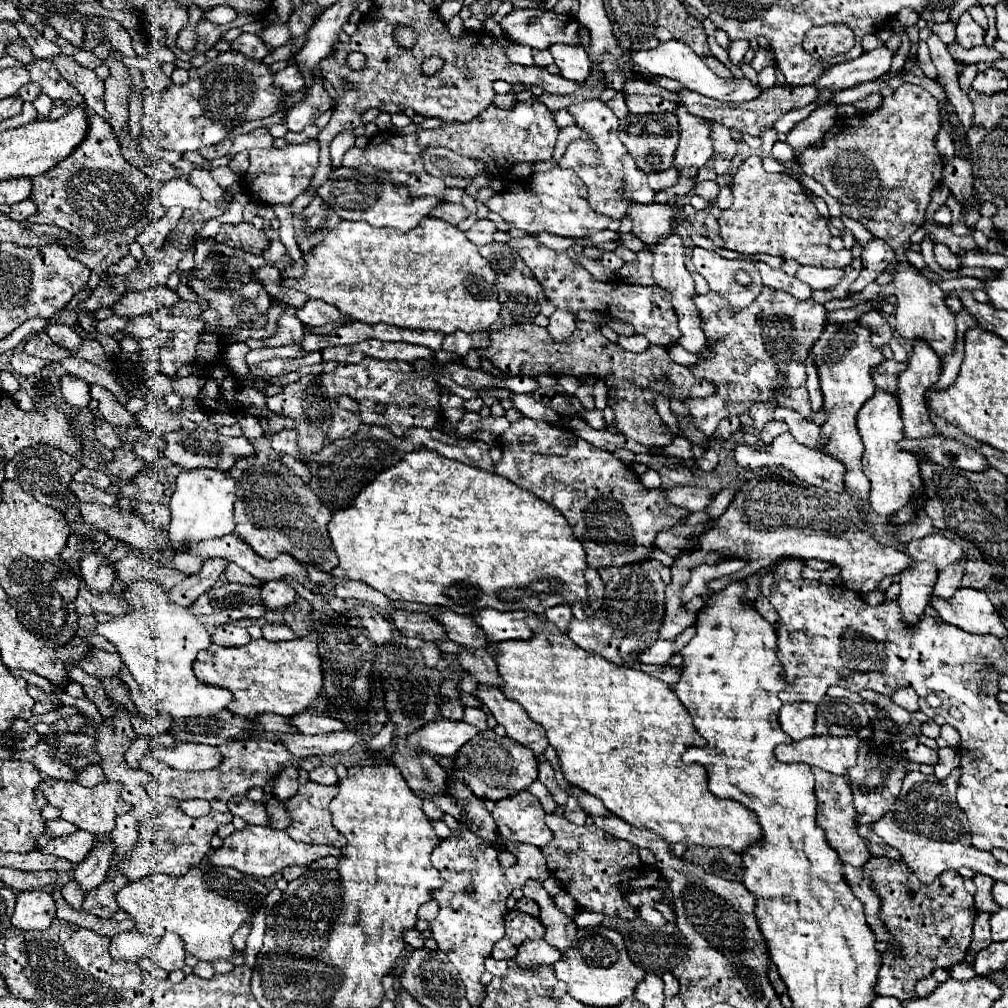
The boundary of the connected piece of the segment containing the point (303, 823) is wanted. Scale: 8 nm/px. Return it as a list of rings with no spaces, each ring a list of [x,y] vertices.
[[[306,782],[298,786],[298,792],[286,802],[286,812],[292,820],[292,828],[288,828],[290,838],[304,842],[304,844],[326,844],[326,846],[344,848],[346,838],[332,826],[330,810],[328,810],[328,804],[336,792],[338,792],[336,786],[320,786],[316,782]]]

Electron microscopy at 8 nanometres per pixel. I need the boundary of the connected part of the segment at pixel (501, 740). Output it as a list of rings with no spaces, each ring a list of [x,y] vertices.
[[[494,730],[480,732],[456,754],[456,774],[462,778],[478,798],[502,800],[528,788],[538,778],[538,762],[534,752],[508,736],[498,736]]]

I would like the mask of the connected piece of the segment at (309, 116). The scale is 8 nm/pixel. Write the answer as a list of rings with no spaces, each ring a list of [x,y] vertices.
[[[316,76],[312,86],[306,90],[306,96],[298,102],[298,106],[294,106],[288,112],[286,126],[292,132],[300,132],[300,130],[304,130],[304,126],[314,124],[314,120],[320,114],[324,114],[328,108],[332,108],[332,98],[330,98],[330,94],[324,88],[322,78]]]

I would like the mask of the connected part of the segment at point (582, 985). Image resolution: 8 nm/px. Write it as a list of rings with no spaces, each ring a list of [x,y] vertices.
[[[602,924],[580,928],[570,950],[566,950],[564,958],[554,964],[554,972],[558,980],[566,982],[568,994],[586,1006],[616,1006],[622,998],[634,994],[636,984],[646,974],[630,960],[622,936]]]

